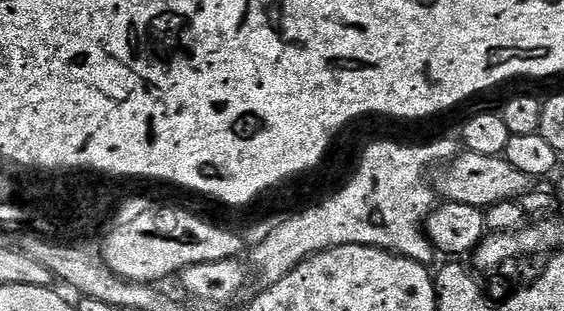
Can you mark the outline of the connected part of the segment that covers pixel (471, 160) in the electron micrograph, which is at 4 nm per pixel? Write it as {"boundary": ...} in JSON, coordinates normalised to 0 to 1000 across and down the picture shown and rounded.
{"boundary":[[[828,482],[807,498],[789,531],[778,534],[773,559],[777,566],[768,566],[766,598],[789,650],[844,659],[856,672],[887,646],[924,643],[926,627],[943,601],[941,576],[922,556],[922,543],[901,531],[901,518],[890,498],[860,498]]]}

